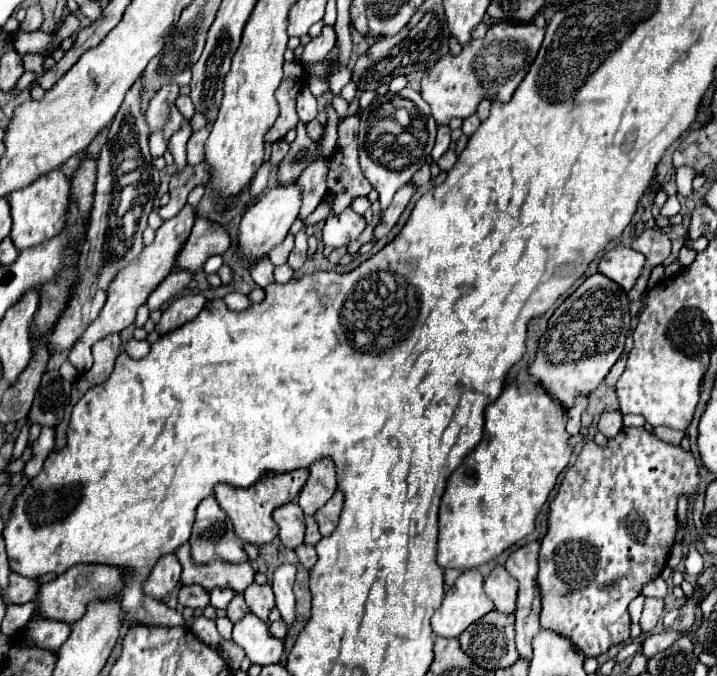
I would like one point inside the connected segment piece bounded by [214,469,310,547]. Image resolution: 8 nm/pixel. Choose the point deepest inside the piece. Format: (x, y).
(250, 509)

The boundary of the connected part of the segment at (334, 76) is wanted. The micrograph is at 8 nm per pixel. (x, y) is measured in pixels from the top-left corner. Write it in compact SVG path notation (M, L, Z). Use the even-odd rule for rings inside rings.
M334 65L330 73L330 91L334 95L340 95L342 87L350 81L350 71L344 65Z

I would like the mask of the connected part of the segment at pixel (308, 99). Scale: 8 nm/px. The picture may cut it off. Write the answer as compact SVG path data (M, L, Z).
M304 85L302 93L298 95L298 99L296 99L296 109L298 109L300 121L304 121L304 123L308 123L308 121L312 121L312 119L316 117L316 99L314 99L314 95L310 93L310 87L308 87L308 85Z

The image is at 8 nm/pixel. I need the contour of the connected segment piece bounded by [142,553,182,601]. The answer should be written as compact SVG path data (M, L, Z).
M174 553L164 555L154 565L150 577L146 579L144 589L142 589L144 595L150 595L150 597L162 601L172 591L172 587L178 585L180 573L182 573L182 567L180 567L180 561L176 559L176 555Z

